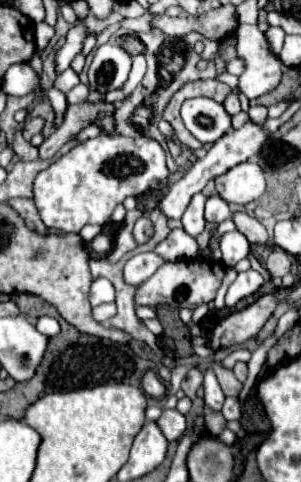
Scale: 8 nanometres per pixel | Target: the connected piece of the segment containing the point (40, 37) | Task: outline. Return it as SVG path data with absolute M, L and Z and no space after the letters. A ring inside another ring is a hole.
M41 22L41 24L37 24L35 26L35 44L37 44L37 56L41 56L43 54L43 50L45 50L45 46L49 44L49 40L55 36L55 30L51 28L51 26L47 26L45 22Z

